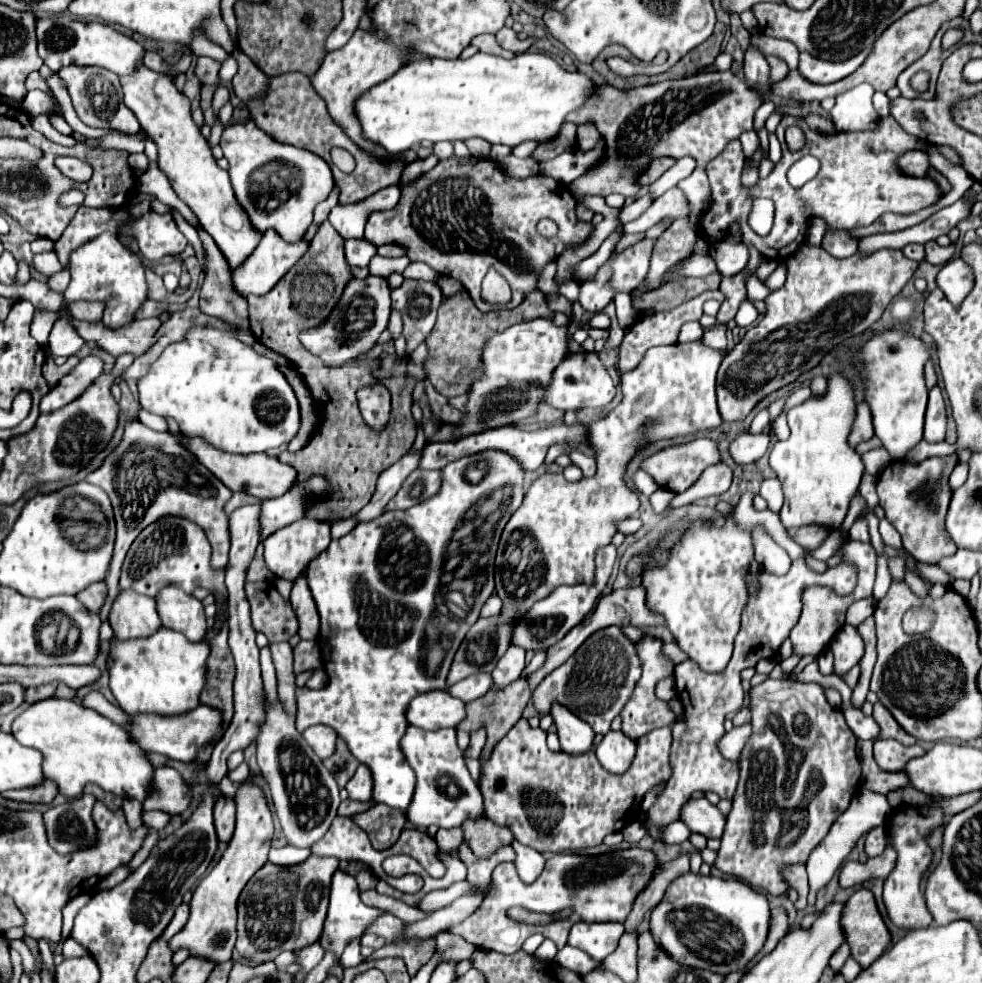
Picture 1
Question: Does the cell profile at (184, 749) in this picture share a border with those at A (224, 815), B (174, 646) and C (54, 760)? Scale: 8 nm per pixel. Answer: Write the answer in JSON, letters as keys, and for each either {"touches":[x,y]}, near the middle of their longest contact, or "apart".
{"A":"apart","B":{"touches":[164,714]},"C":{"touches":[133,741]}}

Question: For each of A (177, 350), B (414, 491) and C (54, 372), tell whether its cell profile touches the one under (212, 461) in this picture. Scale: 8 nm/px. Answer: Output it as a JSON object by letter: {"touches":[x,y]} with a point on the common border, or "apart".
{"A":{"touches":[222,449]},"B":"apart","C":"apart"}

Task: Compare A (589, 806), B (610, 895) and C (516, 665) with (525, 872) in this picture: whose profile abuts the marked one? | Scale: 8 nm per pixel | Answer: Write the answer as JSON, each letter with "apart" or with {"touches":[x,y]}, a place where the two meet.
{"A":{"touches":[529,846]},"B":{"touches":[523,880]},"C":"apart"}

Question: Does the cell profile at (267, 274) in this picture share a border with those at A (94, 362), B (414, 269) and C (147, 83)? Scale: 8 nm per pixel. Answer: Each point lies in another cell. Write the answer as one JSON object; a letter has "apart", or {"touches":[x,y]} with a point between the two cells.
{"A":"apart","B":"apart","C":{"touches":[249,255]}}

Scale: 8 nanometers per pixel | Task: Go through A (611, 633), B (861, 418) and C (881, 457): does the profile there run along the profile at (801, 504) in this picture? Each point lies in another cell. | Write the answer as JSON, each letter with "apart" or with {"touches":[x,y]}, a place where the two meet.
{"A":"apart","B":{"touches":[850,428]},"C":{"touches":[862,463]}}

